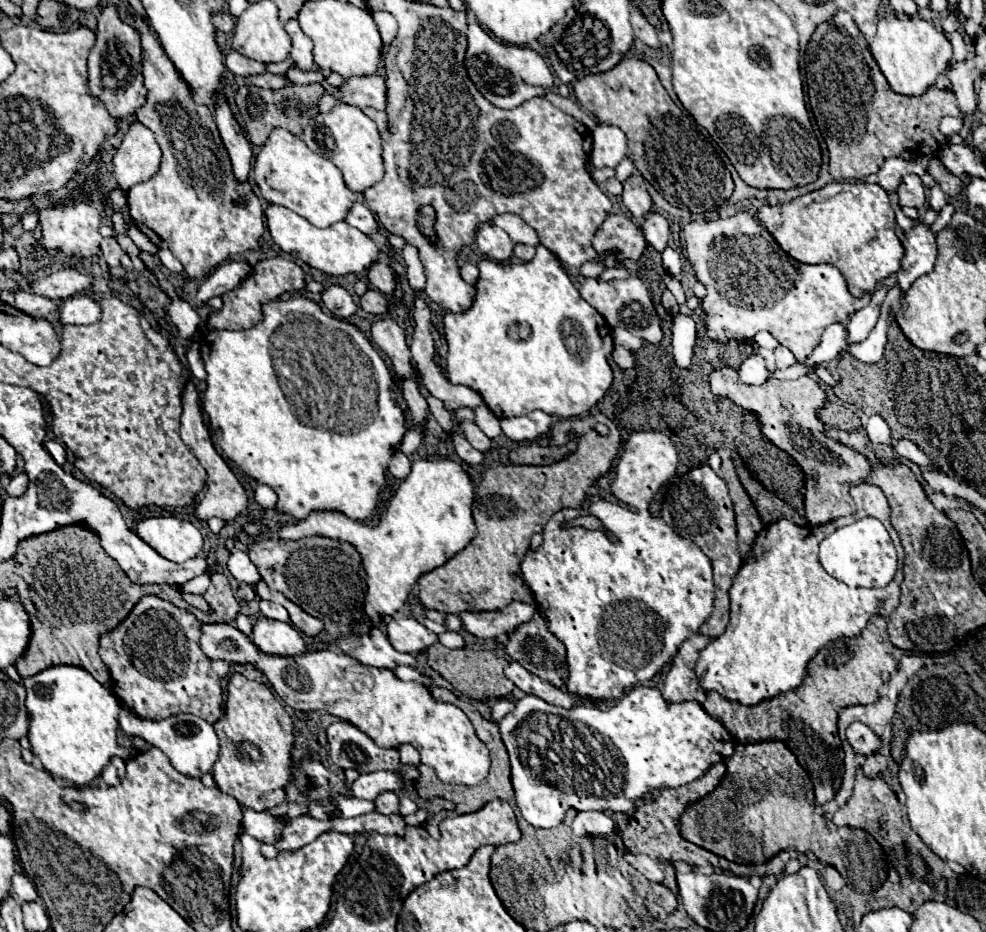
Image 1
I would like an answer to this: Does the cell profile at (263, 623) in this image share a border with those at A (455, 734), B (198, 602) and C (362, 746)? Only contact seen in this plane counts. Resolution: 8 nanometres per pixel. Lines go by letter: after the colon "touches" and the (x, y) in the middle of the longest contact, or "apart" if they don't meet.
A: touches (274, 654)
B: apart
C: apart

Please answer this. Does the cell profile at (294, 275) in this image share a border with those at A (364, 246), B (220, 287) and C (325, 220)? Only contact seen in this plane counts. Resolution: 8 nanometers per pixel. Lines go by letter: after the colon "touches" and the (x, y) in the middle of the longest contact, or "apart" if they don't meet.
A: touches (287, 255)
B: touches (238, 283)
C: apart

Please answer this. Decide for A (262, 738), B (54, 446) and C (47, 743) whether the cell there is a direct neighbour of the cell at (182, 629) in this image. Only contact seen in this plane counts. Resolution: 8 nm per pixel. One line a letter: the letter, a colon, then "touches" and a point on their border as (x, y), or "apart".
A: touches (223, 712)
B: apart
C: touches (117, 699)

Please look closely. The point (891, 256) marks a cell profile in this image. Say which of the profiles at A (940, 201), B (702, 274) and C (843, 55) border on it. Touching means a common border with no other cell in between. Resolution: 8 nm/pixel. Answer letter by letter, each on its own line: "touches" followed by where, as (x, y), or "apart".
A: apart
B: touches (810, 263)
C: touches (849, 180)

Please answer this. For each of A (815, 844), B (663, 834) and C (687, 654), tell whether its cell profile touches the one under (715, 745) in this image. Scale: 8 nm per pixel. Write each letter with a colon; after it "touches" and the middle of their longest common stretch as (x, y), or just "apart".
A: touches (733, 752)
B: touches (690, 781)
C: touches (676, 701)

